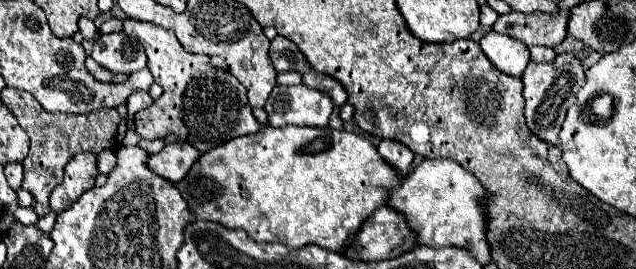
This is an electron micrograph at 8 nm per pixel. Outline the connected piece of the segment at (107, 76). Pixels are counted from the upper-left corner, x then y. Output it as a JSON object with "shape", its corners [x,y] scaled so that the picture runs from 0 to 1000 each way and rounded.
{"shape":[[[142,204],[135,212],[135,249],[160,309],[195,309],[195,301],[201,301],[201,279],[198,271],[176,271],[176,264],[164,257],[160,242],[154,242]]]}

